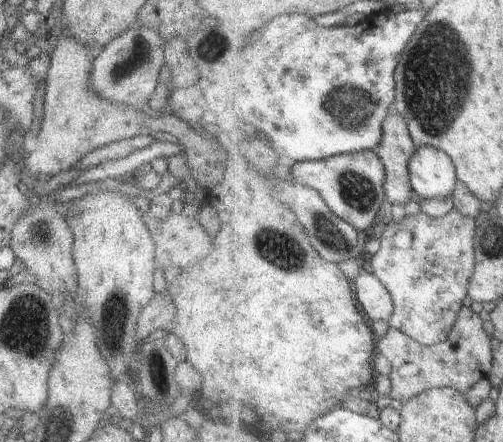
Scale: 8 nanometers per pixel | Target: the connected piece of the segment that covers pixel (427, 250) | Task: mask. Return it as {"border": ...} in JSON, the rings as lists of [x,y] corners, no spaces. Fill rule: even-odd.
{"border":[[[457,208],[443,217],[434,217],[420,210],[403,221],[390,222],[380,241],[381,248],[367,263],[388,287],[395,300],[396,311],[390,327],[411,335],[427,346],[442,345],[452,335],[464,299],[470,296],[477,264],[475,239],[479,223],[462,215]]]}

